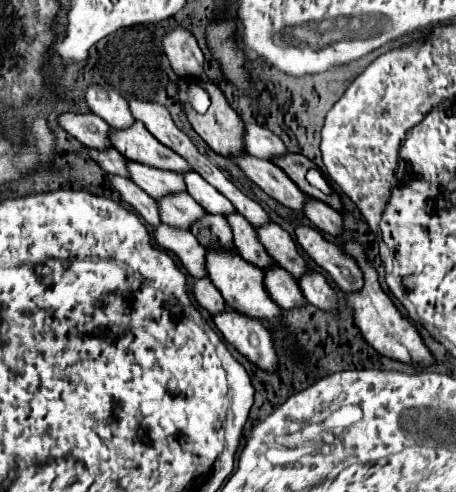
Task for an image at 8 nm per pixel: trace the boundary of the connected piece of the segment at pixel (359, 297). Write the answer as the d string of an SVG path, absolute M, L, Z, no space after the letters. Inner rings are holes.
M344 242L342 248L344 248L346 254L350 254L354 260L358 260L358 264L360 264L360 268L364 272L364 288L358 294L348 294L348 304L354 310L356 326L360 328L366 342L372 344L374 350L378 354L386 356L386 358L392 358L392 360L398 360L398 362L404 362L404 364L410 364L410 366L418 366L418 364L432 366L434 356L426 348L426 344L424 344L422 336L418 334L416 326L408 318L404 318L400 314L400 310L394 306L394 302L382 292L382 288L378 284L378 274L368 264L368 260L364 256L364 248L358 242Z

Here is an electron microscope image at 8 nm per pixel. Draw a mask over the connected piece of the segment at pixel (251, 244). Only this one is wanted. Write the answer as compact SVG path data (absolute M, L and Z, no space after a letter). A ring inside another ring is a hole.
M240 214L228 216L228 222L230 222L232 232L234 232L234 246L236 246L238 254L244 260L248 260L250 264L254 264L254 266L258 266L262 270L272 268L274 260L266 252L266 248L262 246L262 242L258 240L254 226L244 216L240 216Z

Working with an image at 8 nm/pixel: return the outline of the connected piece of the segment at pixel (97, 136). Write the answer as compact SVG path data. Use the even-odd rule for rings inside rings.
M66 112L58 116L58 124L72 134L74 138L78 138L82 144L86 144L88 148L112 148L110 142L110 126L96 114L74 114L74 112Z

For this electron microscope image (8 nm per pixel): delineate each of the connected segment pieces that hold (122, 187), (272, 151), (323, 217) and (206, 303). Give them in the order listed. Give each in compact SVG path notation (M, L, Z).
M110 176L110 182L112 182L112 186L120 192L122 200L128 202L150 226L156 228L158 224L162 224L162 222L160 222L160 214L158 214L156 200L150 198L140 186L132 184L132 180L122 178L122 176Z
M254 122L244 124L244 126L246 126L246 138L244 138L246 150L252 156L256 156L260 160L274 160L274 158L288 154L284 142L276 134L272 134L270 130L266 130Z
M310 200L306 204L306 212L308 220L324 234L330 236L342 236L344 228L342 228L342 216L340 212L336 212L334 208L330 208L328 204L320 202L320 200Z
M210 278L204 280L194 280L194 296L196 302L208 310L210 314L218 314L220 310L224 310L224 298L220 296L220 292L216 290L216 286L210 282Z

